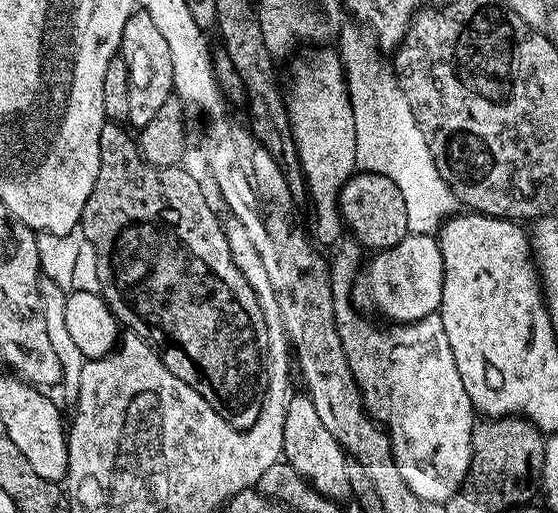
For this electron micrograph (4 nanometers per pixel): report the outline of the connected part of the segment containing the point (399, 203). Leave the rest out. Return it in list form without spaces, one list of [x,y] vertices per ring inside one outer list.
[[[357,172],[340,189],[340,216],[345,227],[356,226],[355,239],[369,251],[389,250],[408,235],[406,224],[406,200],[398,190],[398,184],[381,174]]]

